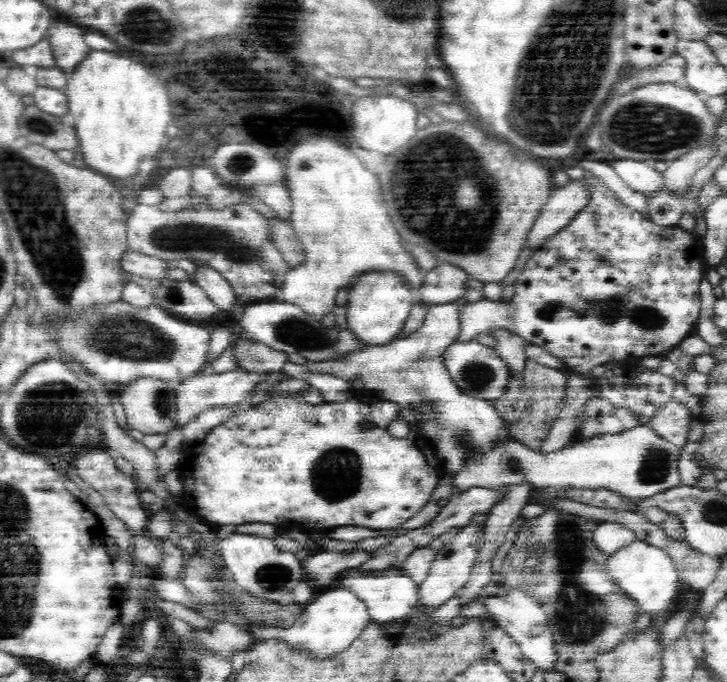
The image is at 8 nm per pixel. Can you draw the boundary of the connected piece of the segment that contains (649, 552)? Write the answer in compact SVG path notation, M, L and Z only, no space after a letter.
M634 539L630 544L619 548L608 560L610 576L626 596L634 598L642 612L652 616L668 610L670 601L676 596L680 584L674 561L661 548L652 546L646 541Z

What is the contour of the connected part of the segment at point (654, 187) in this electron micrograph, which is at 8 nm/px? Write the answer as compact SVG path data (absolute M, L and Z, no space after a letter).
M628 158L611 163L618 176L634 190L654 194L664 189L663 173L656 171L651 162Z

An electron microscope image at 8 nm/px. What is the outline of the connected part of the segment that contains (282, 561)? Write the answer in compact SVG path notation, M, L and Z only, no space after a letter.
M229 534L220 540L218 551L224 567L231 572L236 584L261 599L279 603L294 601L294 590L300 580L307 580L300 560L294 553L276 547L274 539L252 534Z

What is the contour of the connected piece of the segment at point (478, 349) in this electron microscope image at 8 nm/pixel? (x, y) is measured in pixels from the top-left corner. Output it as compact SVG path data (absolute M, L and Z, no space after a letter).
M475 340L456 341L446 348L443 359L452 381L462 393L488 402L504 396L510 382L511 370L505 360L496 354L493 347L482 345Z

